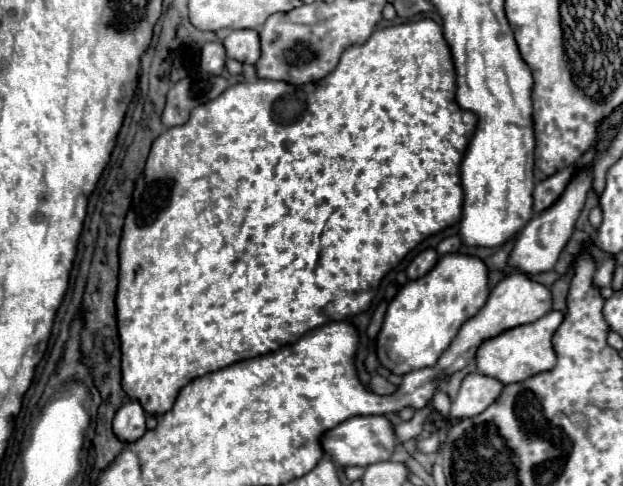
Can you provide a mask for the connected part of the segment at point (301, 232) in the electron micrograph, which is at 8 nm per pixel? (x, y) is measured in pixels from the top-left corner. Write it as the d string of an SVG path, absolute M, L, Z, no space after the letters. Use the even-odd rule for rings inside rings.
M420 19L420 21L412 21L412 23L400 23L400 25L390 25L390 27L384 27L384 29L376 29L364 45L348 47L342 53L340 63L336 65L336 69L332 73L328 73L322 81L308 83L308 85L292 85L292 83L286 83L286 81L266 81L266 79L256 79L252 83L244 81L244 83L236 83L236 85L228 87L216 99L192 109L192 115L190 115L188 123L164 131L152 143L150 155L146 159L144 173L140 177L140 183L136 183L134 197L132 197L132 207L130 207L130 211L126 215L126 223L124 223L124 233L122 233L122 241L120 241L120 279L118 279L116 309L118 309L118 333L120 333L120 343L122 343L122 387L124 387L126 395L128 397L138 397L138 401L142 401L142 407L146 409L146 413L162 415L162 413L172 409L180 389L184 385L188 385L192 379L202 377L206 373L212 373L216 369L222 369L226 365L232 365L236 361L244 361L244 359L250 359L250 357L258 357L258 355L264 355L264 353L278 351L282 345L290 345L290 343L298 341L298 337L302 337L306 331L310 331L314 327L320 327L320 325L330 323L330 321L344 321L344 319L350 319L350 317L366 311L370 307L374 295L378 293L380 281L384 279L384 275L390 269L394 269L426 237L430 237L430 235L434 235L434 233L438 233L438 231L442 231L446 227L452 227L460 219L460 215L462 215L460 163L462 163L462 157L466 153L468 141L472 139L472 133L476 129L477 120L474 113L460 109L460 105L456 103L456 73L454 73L452 55L450 55L446 39L442 35L442 27L432 19Z

